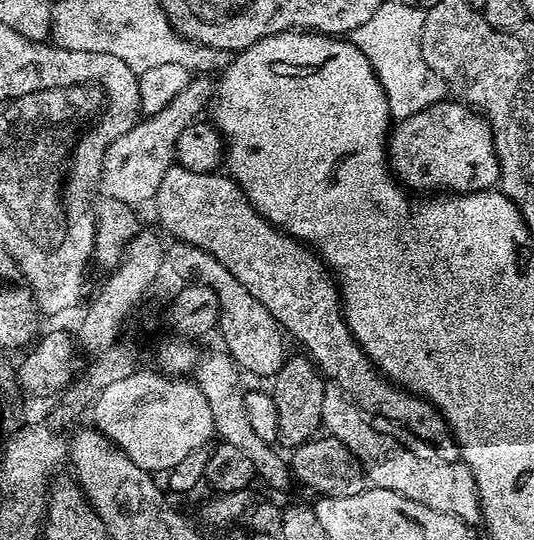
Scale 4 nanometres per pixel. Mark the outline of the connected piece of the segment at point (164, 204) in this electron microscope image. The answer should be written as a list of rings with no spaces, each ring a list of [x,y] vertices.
[[[176,163],[170,165],[159,183],[155,198],[157,217],[161,220],[160,228],[172,240],[191,243],[219,259],[267,311],[277,320],[277,324],[290,338],[293,337],[302,345],[304,352],[313,365],[320,370],[321,376],[330,385],[337,385],[344,391],[346,397],[370,418],[382,417],[401,429],[406,429],[413,437],[418,437],[425,445],[433,445],[432,456],[438,461],[459,461],[461,452],[457,440],[449,432],[449,425],[443,415],[424,397],[416,397],[401,386],[392,384],[389,378],[382,375],[381,370],[370,361],[361,349],[361,344],[354,339],[345,322],[345,314],[341,311],[341,294],[337,282],[324,261],[317,256],[310,246],[299,242],[294,237],[288,237],[280,229],[274,227],[245,197],[245,192],[233,182],[233,178],[220,172],[196,173],[187,171]]]

